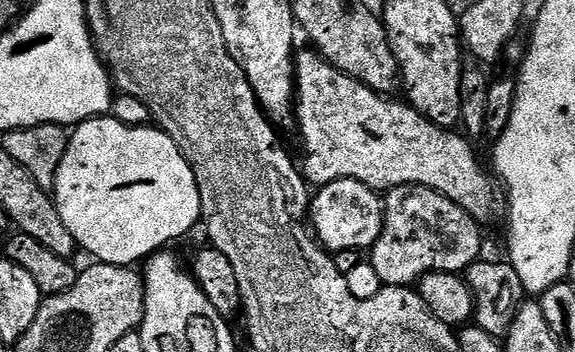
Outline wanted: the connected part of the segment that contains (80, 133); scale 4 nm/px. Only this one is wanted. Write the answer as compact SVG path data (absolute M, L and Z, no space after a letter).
M109 114L98 116L91 120L82 120L80 124L72 129L69 145L67 146L67 154L63 154L63 162L59 162L55 203L59 214L63 218L63 226L67 226L67 230L71 230L71 234L76 238L78 245L84 251L86 248L93 255L92 259L94 261L102 264L133 266L136 265L136 260L141 260L140 262L148 261L150 256L169 246L172 240L177 240L180 236L187 235L196 224L198 227L201 220L199 186L195 182L195 174L191 170L187 158L183 158L183 154L179 150L179 146L175 146L175 142L171 137L156 126L146 126L143 128L127 126L123 122L113 119L112 115Z

